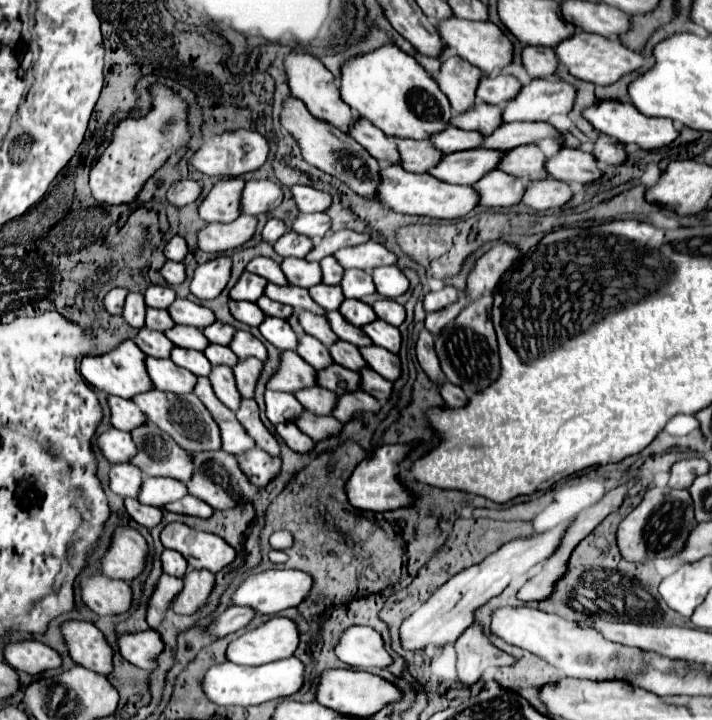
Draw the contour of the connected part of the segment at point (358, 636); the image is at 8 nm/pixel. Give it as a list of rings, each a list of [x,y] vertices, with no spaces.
[[[370,626],[348,628],[336,644],[336,656],[350,668],[386,668],[392,664],[392,656],[384,648],[382,636]]]

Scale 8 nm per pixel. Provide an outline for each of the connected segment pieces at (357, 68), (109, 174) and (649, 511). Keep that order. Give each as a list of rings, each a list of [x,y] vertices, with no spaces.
[[[382,46],[370,54],[350,58],[342,66],[342,78],[340,78],[340,92],[342,100],[362,118],[370,120],[376,128],[380,128],[390,138],[412,138],[412,140],[428,140],[432,134],[438,134],[448,128],[452,118],[452,106],[446,98],[446,94],[440,90],[436,80],[428,76],[428,72],[406,52],[402,52],[398,46]]]
[[[162,84],[150,86],[152,110],[146,116],[128,116],[118,122],[112,132],[108,148],[90,170],[90,190],[98,202],[106,204],[132,204],[146,184],[146,180],[160,170],[168,158],[190,144],[192,130],[188,124],[188,104],[170,88]]]
[[[650,488],[644,500],[620,522],[616,530],[616,544],[626,562],[646,564],[654,558],[674,558],[686,546],[686,540],[696,526],[694,506],[688,490]]]

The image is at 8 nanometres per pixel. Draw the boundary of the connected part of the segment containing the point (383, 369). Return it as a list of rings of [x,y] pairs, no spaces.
[[[366,346],[360,350],[362,356],[366,356],[366,362],[372,370],[376,370],[380,376],[388,378],[388,380],[398,380],[402,370],[400,370],[400,358],[392,352],[386,352],[378,346]]]

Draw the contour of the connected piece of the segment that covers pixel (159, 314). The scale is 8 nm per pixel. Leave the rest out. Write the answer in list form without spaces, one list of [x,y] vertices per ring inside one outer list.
[[[148,308],[146,310],[146,328],[148,330],[158,330],[158,332],[166,332],[174,326],[176,322],[170,318],[170,314],[166,310],[154,310]]]

